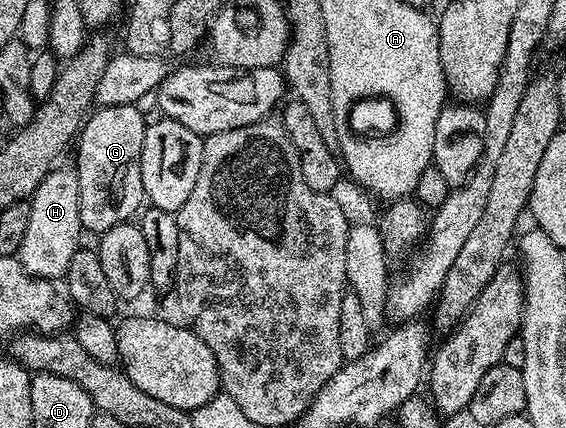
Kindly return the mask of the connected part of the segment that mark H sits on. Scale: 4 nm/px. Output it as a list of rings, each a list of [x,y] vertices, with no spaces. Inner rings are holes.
[[[53,168],[28,202],[31,205],[29,224],[26,225],[25,240],[16,257],[28,275],[39,279],[61,280],[67,276],[70,260],[81,248],[80,239],[84,237],[81,189],[75,168]]]

